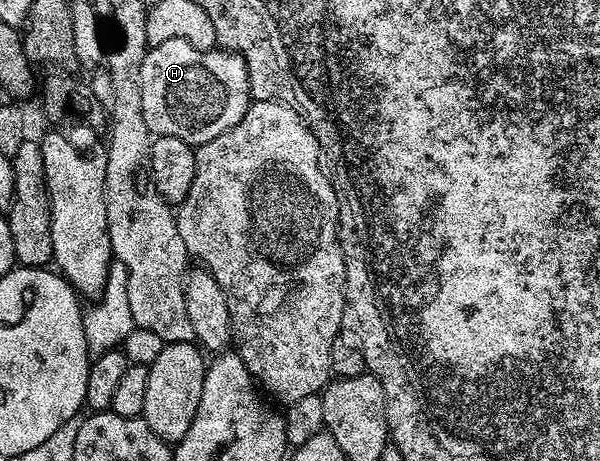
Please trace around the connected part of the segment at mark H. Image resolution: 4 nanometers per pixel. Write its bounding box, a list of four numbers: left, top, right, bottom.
[141,39,252,147]

